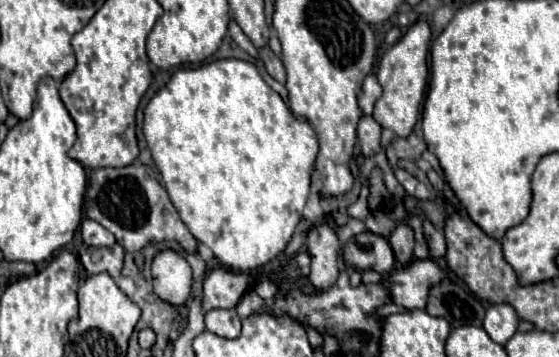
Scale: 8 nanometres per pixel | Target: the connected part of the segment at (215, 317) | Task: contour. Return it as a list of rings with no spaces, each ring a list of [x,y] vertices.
[[[210,309],[206,313],[206,329],[226,337],[226,339],[234,339],[240,335],[240,317],[234,309]]]

